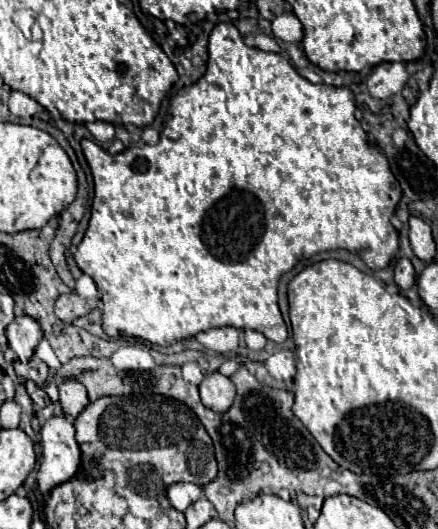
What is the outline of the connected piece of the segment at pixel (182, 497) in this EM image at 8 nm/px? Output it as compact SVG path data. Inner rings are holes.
M177 482L177 484L167 488L167 500L177 512L185 512L201 496L203 496L201 486L189 484L189 482Z

